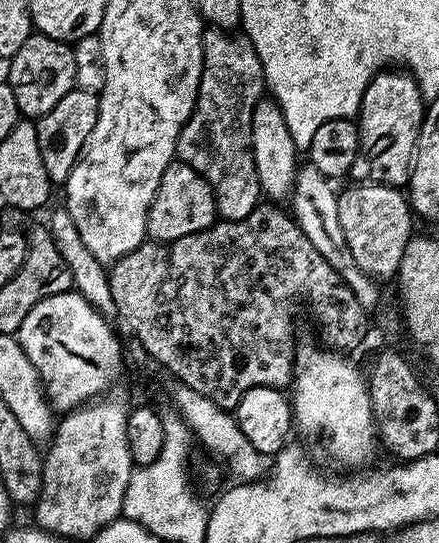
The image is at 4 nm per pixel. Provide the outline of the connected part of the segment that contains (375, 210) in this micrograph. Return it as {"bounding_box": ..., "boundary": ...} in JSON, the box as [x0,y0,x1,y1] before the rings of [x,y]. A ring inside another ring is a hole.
{"bounding_box":[336,183,414,283],"boundary":[[[352,183],[349,189],[336,194],[338,223],[342,223],[342,235],[346,235],[346,247],[354,255],[354,263],[377,283],[390,282],[397,276],[399,263],[406,245],[414,236],[414,214],[403,188],[394,185]]]}

